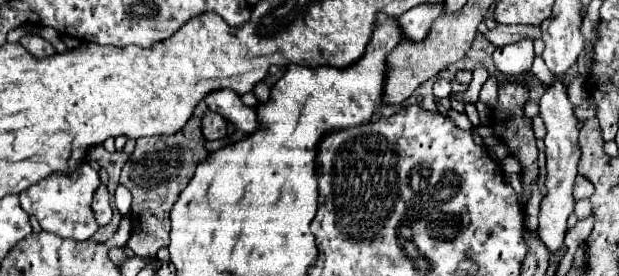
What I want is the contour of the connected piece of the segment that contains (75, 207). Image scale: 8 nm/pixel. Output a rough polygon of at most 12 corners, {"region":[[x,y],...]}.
{"region":[[83,163],[19,193],[43,231],[91,239],[99,173]]}

